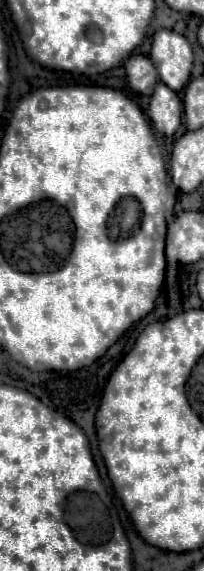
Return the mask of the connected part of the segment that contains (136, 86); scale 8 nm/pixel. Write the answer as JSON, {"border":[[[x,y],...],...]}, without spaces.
{"border":[[[136,53],[124,63],[124,67],[126,67],[130,87],[142,95],[150,95],[158,81],[158,73],[156,73],[156,67],[152,65],[152,61],[146,55]]]}

